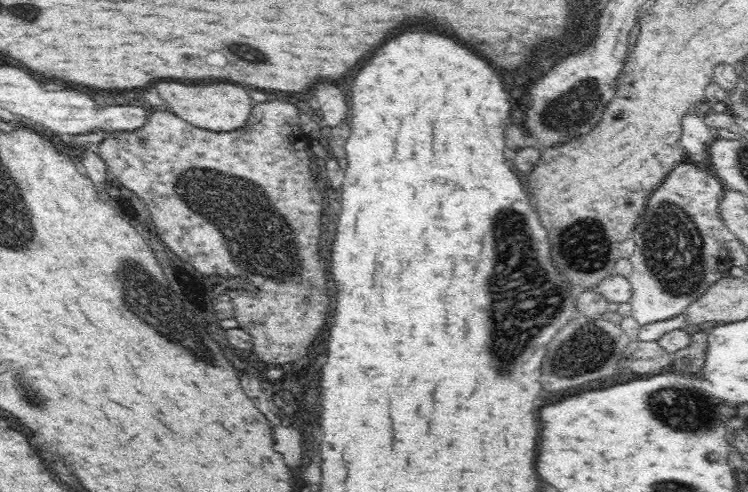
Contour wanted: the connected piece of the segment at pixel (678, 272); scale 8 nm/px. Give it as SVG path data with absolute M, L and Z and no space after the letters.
M674 202L660 206L654 212L648 212L648 224L639 221L630 235L636 248L629 257L632 272L628 276L633 286L633 295L629 300L631 316L641 325L655 323L659 320L674 319L704 293L720 276L706 274L702 264L702 248L706 242L726 242L731 232L721 222L720 209L712 218L696 218L686 214Z

